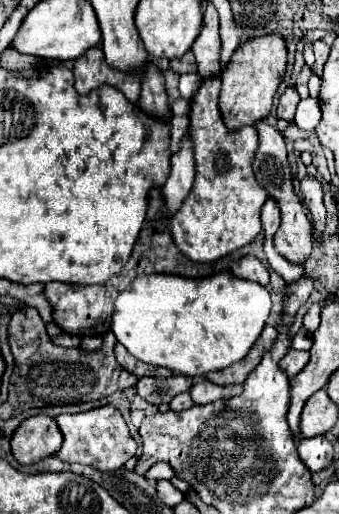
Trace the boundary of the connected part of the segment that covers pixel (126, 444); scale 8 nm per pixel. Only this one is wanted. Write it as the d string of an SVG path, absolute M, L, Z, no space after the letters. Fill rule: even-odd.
M112 404L80 414L60 414L56 416L56 422L64 436L64 442L54 456L58 456L64 462L80 462L96 470L108 472L108 470L118 470L136 454L136 442L130 436L120 410L114 408Z

